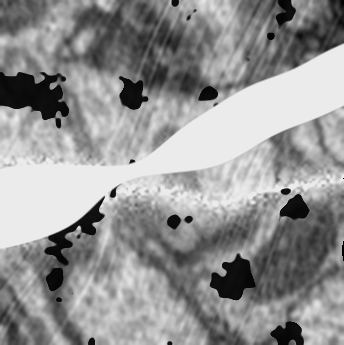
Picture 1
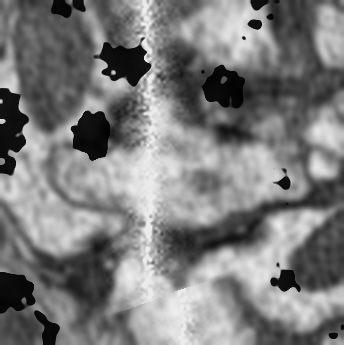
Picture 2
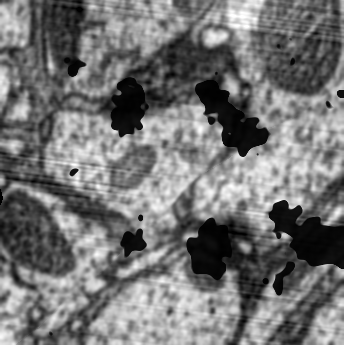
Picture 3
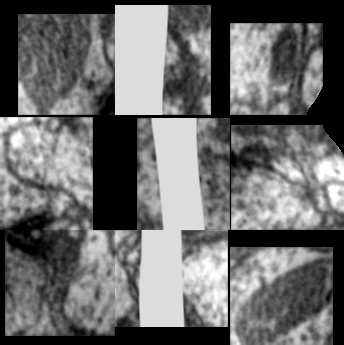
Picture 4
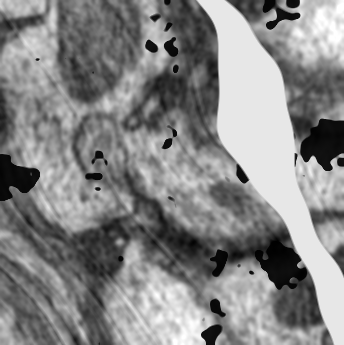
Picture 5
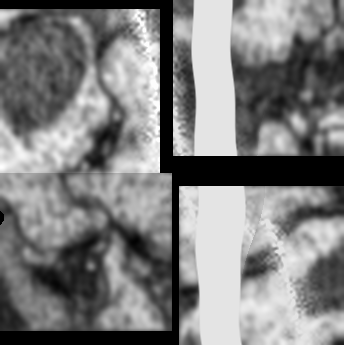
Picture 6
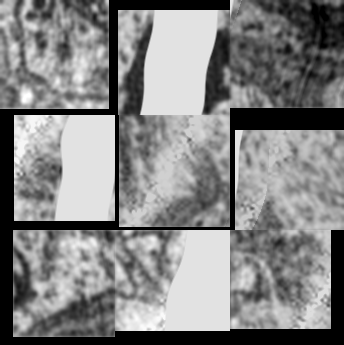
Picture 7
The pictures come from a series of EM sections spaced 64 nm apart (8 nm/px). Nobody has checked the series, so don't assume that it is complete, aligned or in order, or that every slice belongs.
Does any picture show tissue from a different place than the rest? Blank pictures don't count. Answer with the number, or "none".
7

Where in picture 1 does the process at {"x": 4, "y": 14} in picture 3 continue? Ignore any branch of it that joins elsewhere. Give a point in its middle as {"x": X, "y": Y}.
{"x": 307, "y": 10}

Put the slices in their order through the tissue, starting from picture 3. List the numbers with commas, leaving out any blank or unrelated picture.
3, 1, 5, 2, 4, 6

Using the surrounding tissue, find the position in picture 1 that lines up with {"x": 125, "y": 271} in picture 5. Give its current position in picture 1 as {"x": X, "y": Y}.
{"x": 99, "y": 256}

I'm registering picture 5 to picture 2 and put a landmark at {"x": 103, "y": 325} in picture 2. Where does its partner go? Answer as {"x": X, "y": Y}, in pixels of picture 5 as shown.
{"x": 86, "y": 311}

